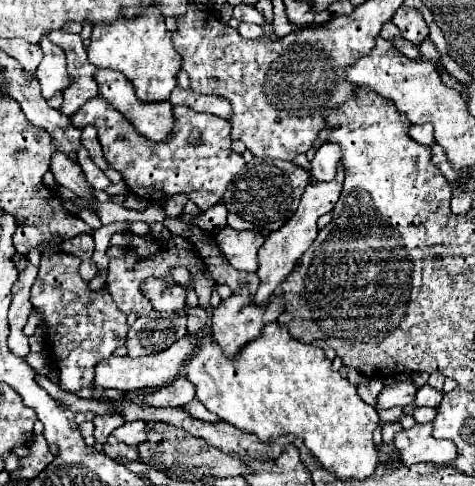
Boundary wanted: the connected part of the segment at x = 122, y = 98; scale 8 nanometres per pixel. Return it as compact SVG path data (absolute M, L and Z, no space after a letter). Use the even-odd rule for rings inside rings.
M98 69L96 71L96 83L100 87L100 95L114 107L118 109L132 125L136 131L140 131L140 135L144 135L150 141L168 141L172 137L176 119L172 115L172 105L168 101L160 101L160 103L142 103L136 95L134 95L134 87L132 83L128 83L128 79L124 75L120 75L120 71L114 69Z

